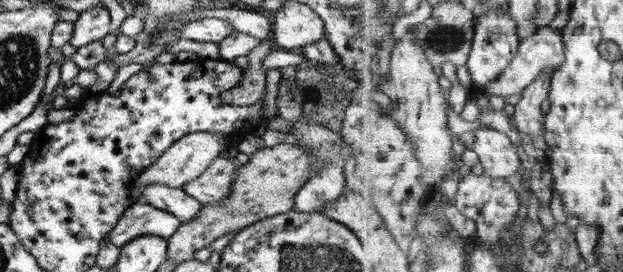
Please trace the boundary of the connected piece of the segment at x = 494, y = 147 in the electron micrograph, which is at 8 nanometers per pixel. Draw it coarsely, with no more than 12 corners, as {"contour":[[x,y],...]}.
{"contour":[[475,131],[473,151],[491,177],[521,169],[510,137]]}

